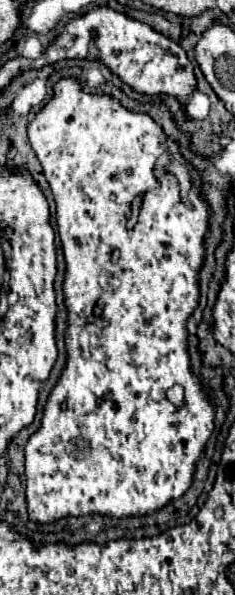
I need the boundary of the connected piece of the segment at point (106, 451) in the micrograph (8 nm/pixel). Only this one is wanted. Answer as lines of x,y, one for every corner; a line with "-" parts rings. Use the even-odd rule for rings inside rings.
59,80
53,88
55,96
53,100
39,110
33,120
29,122
29,142
43,166
45,178
51,186
55,204
57,204
57,226
59,236
63,244
63,256
65,256
65,282
63,282
63,294
65,294
65,306
67,306
67,334
65,334
65,348
67,348
67,364
53,386
49,400
43,410
41,426
35,434
31,434
27,446
25,446
25,474
27,474
27,506
29,506
29,518
33,522
53,522
61,516
81,516
81,514
103,514
103,516
141,516
151,514
163,508
169,500
179,498
185,494
185,490
191,486
193,470
197,460
201,458
205,450
205,442
211,436
213,430
213,406
207,400
207,394
201,390
199,378
189,368
189,354
187,354
187,318
195,310
199,302
199,270
203,266
203,236
209,226
209,208
199,198
199,176
195,176
193,188
189,190
184,202
179,198
179,186
173,176
165,176
161,182
153,178
153,164
155,160
165,153
172,153
180,161
184,161
179,153
177,142
169,145
165,150
161,144
165,142
165,134
153,120
141,120
141,114
131,112
123,108
117,100
111,96
97,96
97,94
85,94
77,80
-
139,192
143,192
143,206
139,222
133,230
125,228
127,214
131,212
131,202
-
173,384
181,384
185,388
183,404
179,408
171,410
171,402
165,396
165,390
169,390

